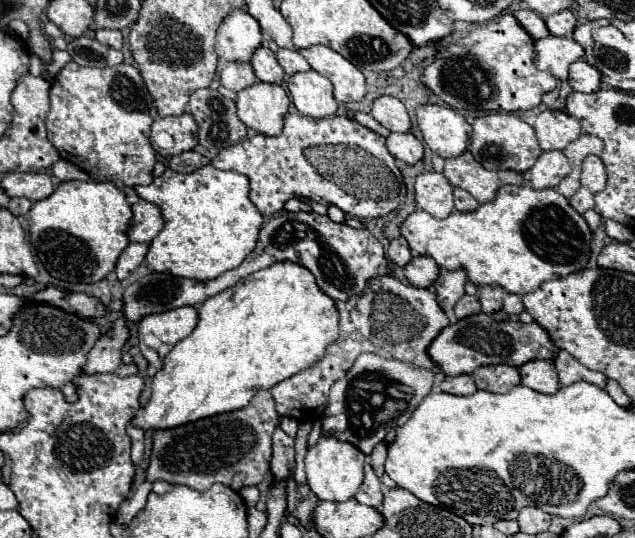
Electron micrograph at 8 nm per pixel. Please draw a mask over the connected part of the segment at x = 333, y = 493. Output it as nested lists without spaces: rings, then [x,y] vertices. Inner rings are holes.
[[[322,437],[314,447],[308,449],[308,455],[306,455],[308,487],[320,501],[336,501],[336,503],[348,501],[354,497],[354,493],[362,485],[364,459],[366,455],[360,453],[354,445],[336,441],[334,437]]]

